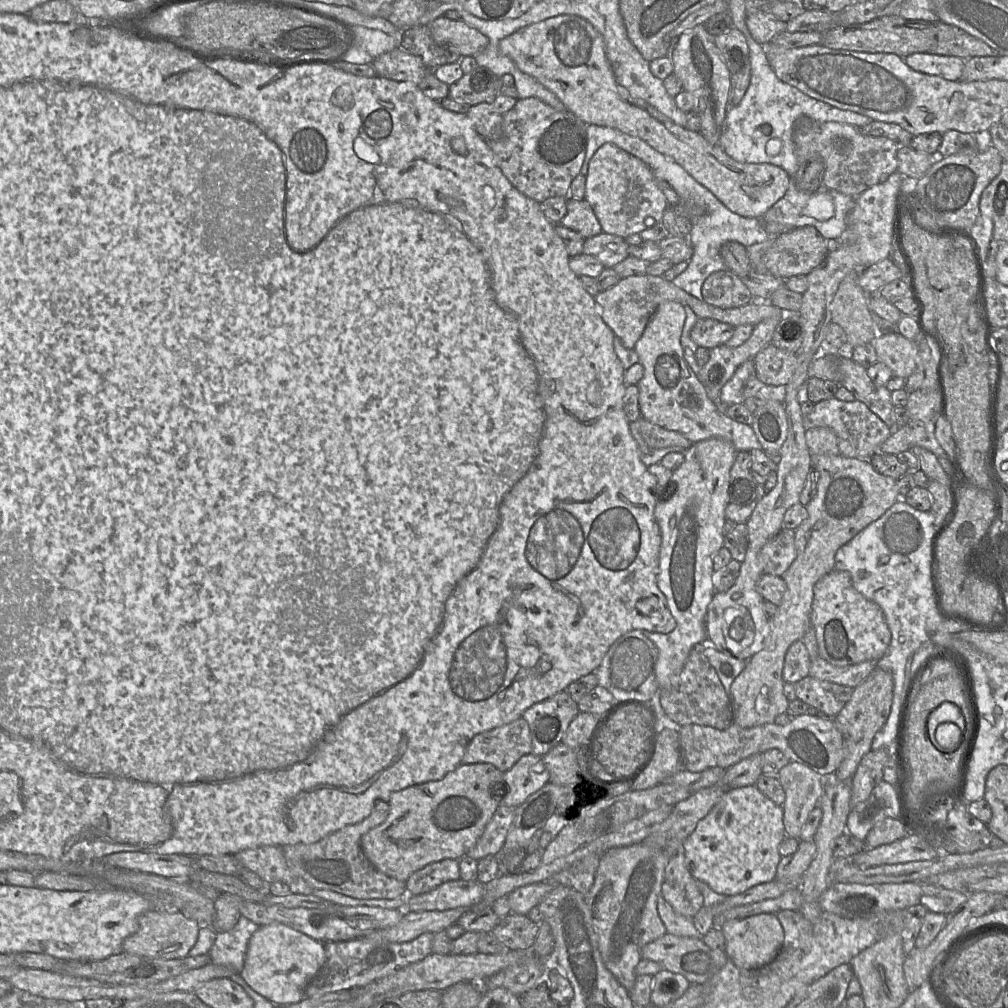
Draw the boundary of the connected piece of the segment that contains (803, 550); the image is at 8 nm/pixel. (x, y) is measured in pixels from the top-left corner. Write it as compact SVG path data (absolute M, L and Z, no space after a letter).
M821 454L811 456L811 462L819 472L819 480L815 496L805 506L807 518L795 529L796 558L782 575L786 592L777 612L768 620L765 647L747 661L730 689L734 723L743 728L773 723L778 715L787 713L790 701L783 691L785 656L790 645L802 640L812 626L814 585L835 569L837 550L900 499L896 480L877 472L868 460Z

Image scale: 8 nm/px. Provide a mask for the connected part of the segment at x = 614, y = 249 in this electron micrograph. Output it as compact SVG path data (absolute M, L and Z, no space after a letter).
M602 231L585 239L583 253L594 256L604 267L613 268L629 256L628 247L624 238Z

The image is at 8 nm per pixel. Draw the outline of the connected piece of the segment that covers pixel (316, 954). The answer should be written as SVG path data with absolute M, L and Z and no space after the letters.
M274 922L260 926L251 936L244 960L244 967L240 975L257 993L271 1001L275 1006L284 1007L297 1003L305 997L306 987L317 975L325 961L324 943L283 923Z

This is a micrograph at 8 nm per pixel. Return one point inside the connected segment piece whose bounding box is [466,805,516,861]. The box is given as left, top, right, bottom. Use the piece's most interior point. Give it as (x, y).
(492, 840)

